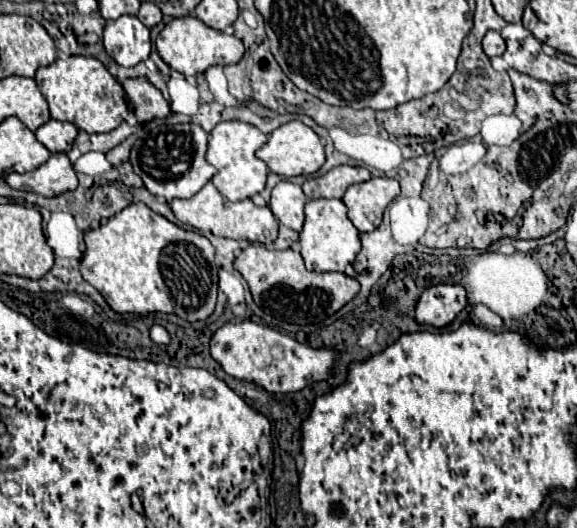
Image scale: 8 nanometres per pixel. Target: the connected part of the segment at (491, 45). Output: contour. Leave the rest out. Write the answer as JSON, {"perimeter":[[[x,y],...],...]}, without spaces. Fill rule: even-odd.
{"perimeter":[[[489,30],[483,38],[483,50],[485,54],[491,58],[491,56],[501,56],[505,52],[505,40],[501,38],[499,32],[495,30]]]}

